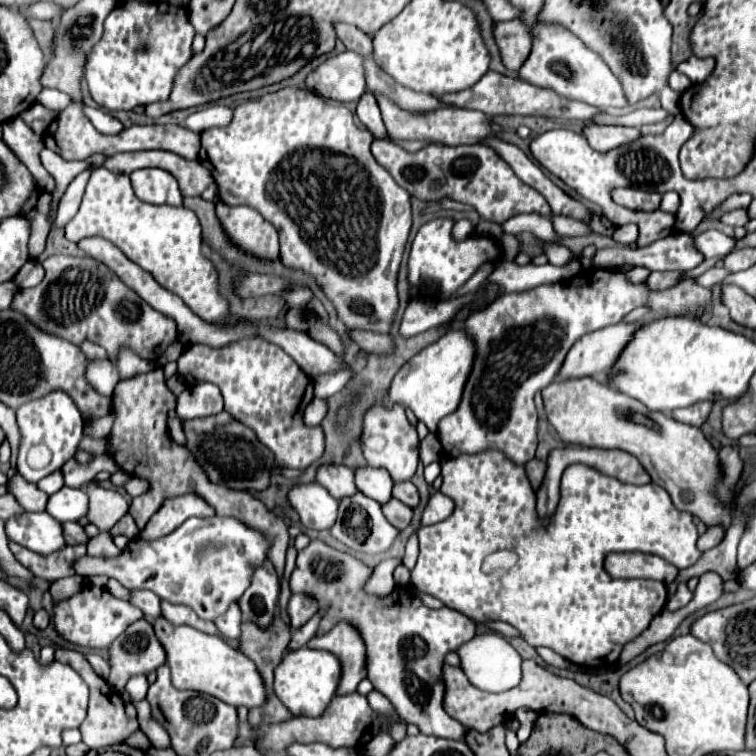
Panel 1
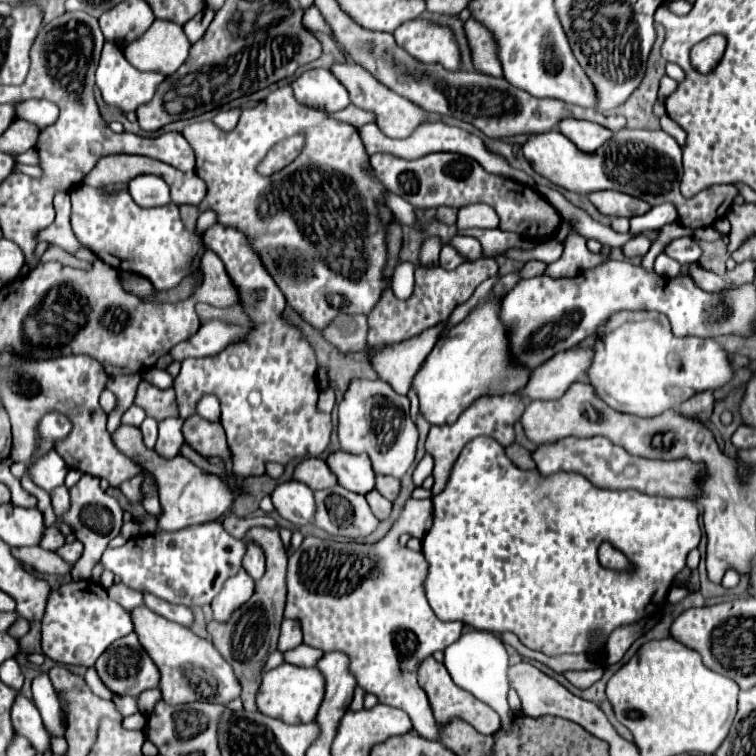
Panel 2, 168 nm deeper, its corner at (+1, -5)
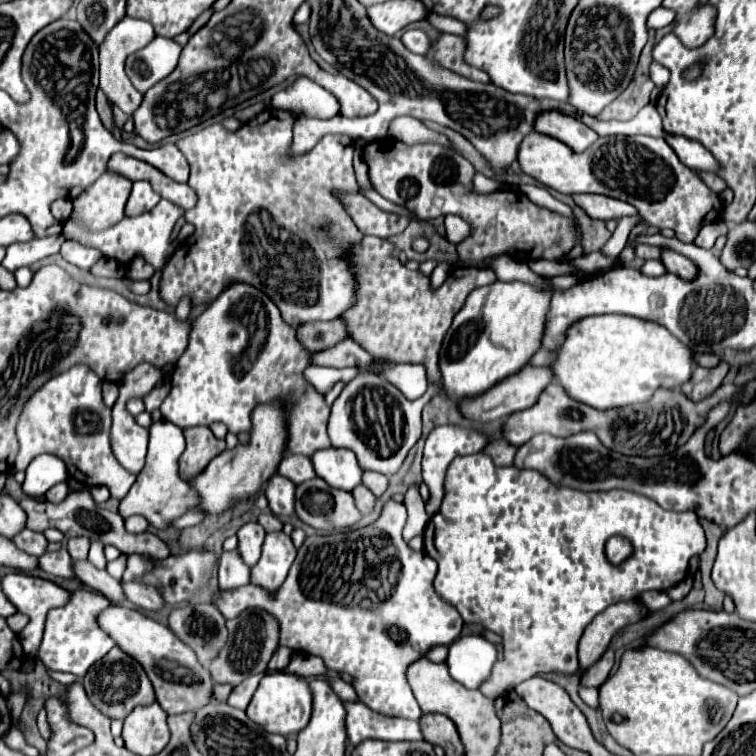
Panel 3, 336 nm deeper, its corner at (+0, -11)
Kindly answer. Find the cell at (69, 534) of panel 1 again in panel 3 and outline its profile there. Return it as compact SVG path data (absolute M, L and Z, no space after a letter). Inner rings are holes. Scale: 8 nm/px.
M23 529L19 531L19 535L15 535L15 539L11 539L21 551L27 551L35 557L43 555L45 553L45 547L47 547L47 539L43 533L35 533L35 531L29 531L29 529Z

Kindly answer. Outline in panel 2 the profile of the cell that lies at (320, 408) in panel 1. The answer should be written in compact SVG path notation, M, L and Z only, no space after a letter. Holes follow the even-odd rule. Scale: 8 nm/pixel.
M330 387L322 389L320 391L320 399L318 399L318 411L332 413L332 407L334 407L334 391Z

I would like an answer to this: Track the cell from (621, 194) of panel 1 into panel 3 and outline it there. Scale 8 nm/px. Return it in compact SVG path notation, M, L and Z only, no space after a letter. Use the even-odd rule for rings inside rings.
M573 195L573 201L591 217L591 219L621 219L625 215L637 215L637 209L625 201L607 197L607 195Z

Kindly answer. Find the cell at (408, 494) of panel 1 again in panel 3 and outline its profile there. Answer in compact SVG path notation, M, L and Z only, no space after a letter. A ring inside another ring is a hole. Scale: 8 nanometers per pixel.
M363 471L363 485L373 493L373 495L381 495L387 489L387 477L379 475L379 473L371 473L371 471Z

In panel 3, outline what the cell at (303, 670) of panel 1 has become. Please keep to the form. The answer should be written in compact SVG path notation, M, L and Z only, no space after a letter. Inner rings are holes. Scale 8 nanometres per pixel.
M265 673L247 707L247 717L253 723L259 723L259 727L263 727L265 731L291 735L291 733L299 733L309 723L311 703L313 703L313 695L307 685L307 679L291 673Z

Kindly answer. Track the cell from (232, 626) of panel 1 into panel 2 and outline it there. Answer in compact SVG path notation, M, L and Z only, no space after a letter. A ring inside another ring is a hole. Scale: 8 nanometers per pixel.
M242 569L236 577L230 577L226 583L224 583L224 589L218 597L214 597L212 601L212 615L216 621L220 623L226 623L230 621L232 613L236 609L240 609L246 599L250 599L254 593L254 581L252 577Z

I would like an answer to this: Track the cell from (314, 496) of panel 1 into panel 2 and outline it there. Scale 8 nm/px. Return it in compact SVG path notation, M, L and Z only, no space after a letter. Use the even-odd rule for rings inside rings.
M288 481L278 485L272 493L272 503L276 511L296 527L314 521L316 513L314 491L308 485L302 485L300 481Z

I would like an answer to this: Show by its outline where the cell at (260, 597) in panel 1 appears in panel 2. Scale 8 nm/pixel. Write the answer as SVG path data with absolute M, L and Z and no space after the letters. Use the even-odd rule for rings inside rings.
M248 545L246 557L244 557L244 569L254 581L264 577L266 563L264 563L264 553L262 553L262 549L258 545Z

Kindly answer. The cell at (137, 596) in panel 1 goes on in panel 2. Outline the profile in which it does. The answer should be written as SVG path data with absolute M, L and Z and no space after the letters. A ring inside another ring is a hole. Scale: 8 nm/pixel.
M114 583L108 589L108 595L112 601L116 601L118 605L122 605L126 611L134 611L136 607L144 605L144 595L140 591L134 591L122 583Z

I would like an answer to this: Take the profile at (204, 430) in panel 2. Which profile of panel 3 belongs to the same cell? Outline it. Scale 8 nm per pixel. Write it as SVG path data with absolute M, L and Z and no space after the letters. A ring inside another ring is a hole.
M187 427L183 429L187 447L179 457L179 477L189 481L199 475L209 461L225 449L225 439L217 439L209 427Z

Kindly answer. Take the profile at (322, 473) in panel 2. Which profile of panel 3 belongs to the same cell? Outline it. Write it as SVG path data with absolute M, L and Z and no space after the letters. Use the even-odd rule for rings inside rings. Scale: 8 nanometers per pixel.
M285 455L277 467L277 473L291 479L293 483L303 483L315 477L311 459L305 455Z

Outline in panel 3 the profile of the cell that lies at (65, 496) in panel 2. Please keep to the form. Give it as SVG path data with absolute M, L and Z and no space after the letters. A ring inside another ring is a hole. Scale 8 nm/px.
M57 483L55 487L51 487L51 491L45 493L45 497L47 497L47 501L51 501L51 503L59 503L59 501L63 501L63 499L67 497L67 493L69 493L67 483Z

